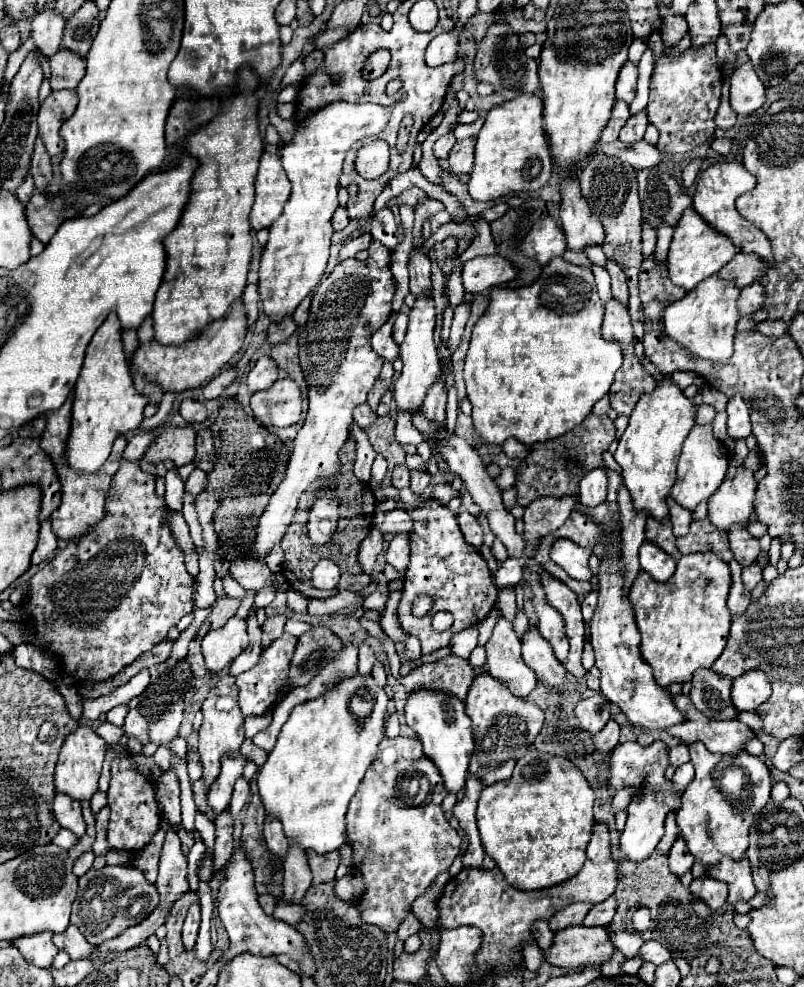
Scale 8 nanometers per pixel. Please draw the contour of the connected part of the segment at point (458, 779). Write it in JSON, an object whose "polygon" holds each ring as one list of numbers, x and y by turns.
{"polygon":[[412,693,406,701,406,723,416,731,418,739,422,741,424,755,430,757,430,761,438,767,444,779,444,789,454,795,460,793,466,785,468,763,474,751,474,737,470,729,470,719,464,713,464,703,442,693]]}

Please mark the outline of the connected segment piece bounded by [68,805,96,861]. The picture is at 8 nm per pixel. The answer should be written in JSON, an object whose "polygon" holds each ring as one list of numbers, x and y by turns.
{"polygon":[[84,805,82,811,84,811,84,819,88,819,88,831,86,831,86,835,68,851,68,855,70,855,74,861,76,861,82,853,86,853,88,849,92,849,94,837,96,837,96,831,94,831,94,815,92,815,92,811,90,811,90,805]]}

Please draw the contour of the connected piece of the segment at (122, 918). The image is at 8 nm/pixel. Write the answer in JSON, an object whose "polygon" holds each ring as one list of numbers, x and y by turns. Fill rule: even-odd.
{"polygon":[[118,865,118,867,104,867,102,871,90,869,82,879,80,879,80,899,92,899,94,895,100,893,100,887,112,881,114,885,118,885,118,897,110,899,106,903,106,911,104,915,80,915,74,917,74,923,78,925,78,929,82,931,82,935,92,943,92,945,100,945,120,933,124,933,128,927,142,923,160,903,160,897,156,893,156,883,148,883,148,879,144,877,144,871,140,871,138,867,130,867,130,865]]}

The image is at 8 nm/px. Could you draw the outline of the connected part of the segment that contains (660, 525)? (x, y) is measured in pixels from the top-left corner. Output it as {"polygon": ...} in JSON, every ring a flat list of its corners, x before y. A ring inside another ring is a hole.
{"polygon":[[648,517,648,521,646,521,646,541,658,545,660,549,664,549,676,561,682,557,682,553,676,547,676,537,670,531,670,521,654,521,652,517]]}

